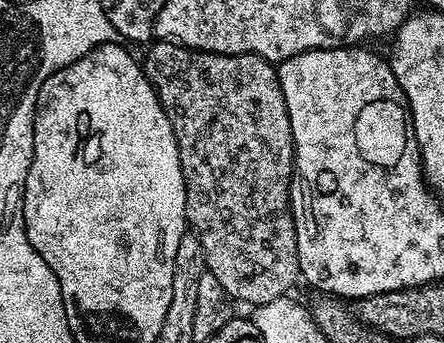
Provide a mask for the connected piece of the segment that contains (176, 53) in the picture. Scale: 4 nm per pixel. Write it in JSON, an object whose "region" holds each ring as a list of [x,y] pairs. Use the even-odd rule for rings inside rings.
{"region":[[[174,41],[152,42],[146,51],[141,66],[159,94],[175,134],[185,185],[187,222],[205,249],[207,270],[221,281],[221,287],[232,300],[258,305],[284,298],[301,276],[295,232],[297,215],[291,212],[295,142],[276,64],[260,55],[219,55],[216,51],[196,51]]]}

